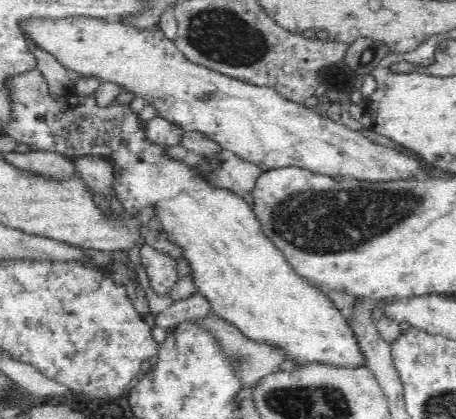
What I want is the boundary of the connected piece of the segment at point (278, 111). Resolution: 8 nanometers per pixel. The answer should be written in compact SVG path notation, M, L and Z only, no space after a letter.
M77 17L76 19L64 19L64 20L42 20L32 19L22 21L21 28L26 35L26 39L32 46L41 47L48 53L51 53L58 61L59 67L66 69L74 76L83 76L97 78L100 82L113 82L119 84L123 91L131 92L135 94L135 97L143 98L146 104L152 104L158 109L162 117L166 117L178 124L182 124L188 130L198 131L203 133L208 139L220 144L223 149L233 151L236 155L239 155L242 159L255 163L263 172L270 169L278 169L282 166L298 166L304 169L313 170L314 173L324 173L332 176L344 176L344 177L356 177L364 179L366 181L390 181L390 177L406 177L408 173L422 172L426 167L422 165L417 157L410 155L409 153L400 152L399 150L376 144L362 133L354 131L347 126L343 125L341 121L334 121L328 117L324 117L322 114L317 113L314 109L308 109L304 104L300 104L296 101L292 101L289 98L285 98L278 90L268 87L266 85L254 85L252 82L246 82L239 80L237 77L230 77L224 73L220 73L218 70L208 69L204 65L198 65L177 48L177 45L170 41L166 35L159 29L138 29L137 26L124 24L122 21L107 22L104 20L96 20L94 18Z

